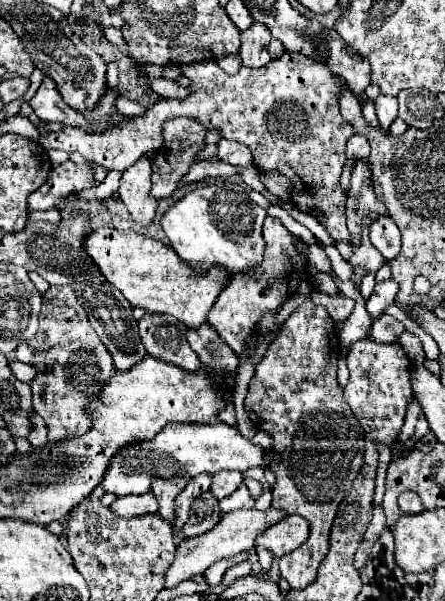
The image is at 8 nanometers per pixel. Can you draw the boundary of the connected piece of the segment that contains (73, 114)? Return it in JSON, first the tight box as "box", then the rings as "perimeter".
{"box":[30,75,106,133],"perimeter":[[[44,75],[44,81],[38,87],[36,95],[30,99],[30,105],[42,121],[56,121],[56,123],[64,123],[68,127],[80,127],[88,133],[102,133],[106,129],[98,121],[92,125],[90,119],[86,119],[82,113],[68,107],[64,103],[60,91],[52,87],[52,79],[48,75]]]}

